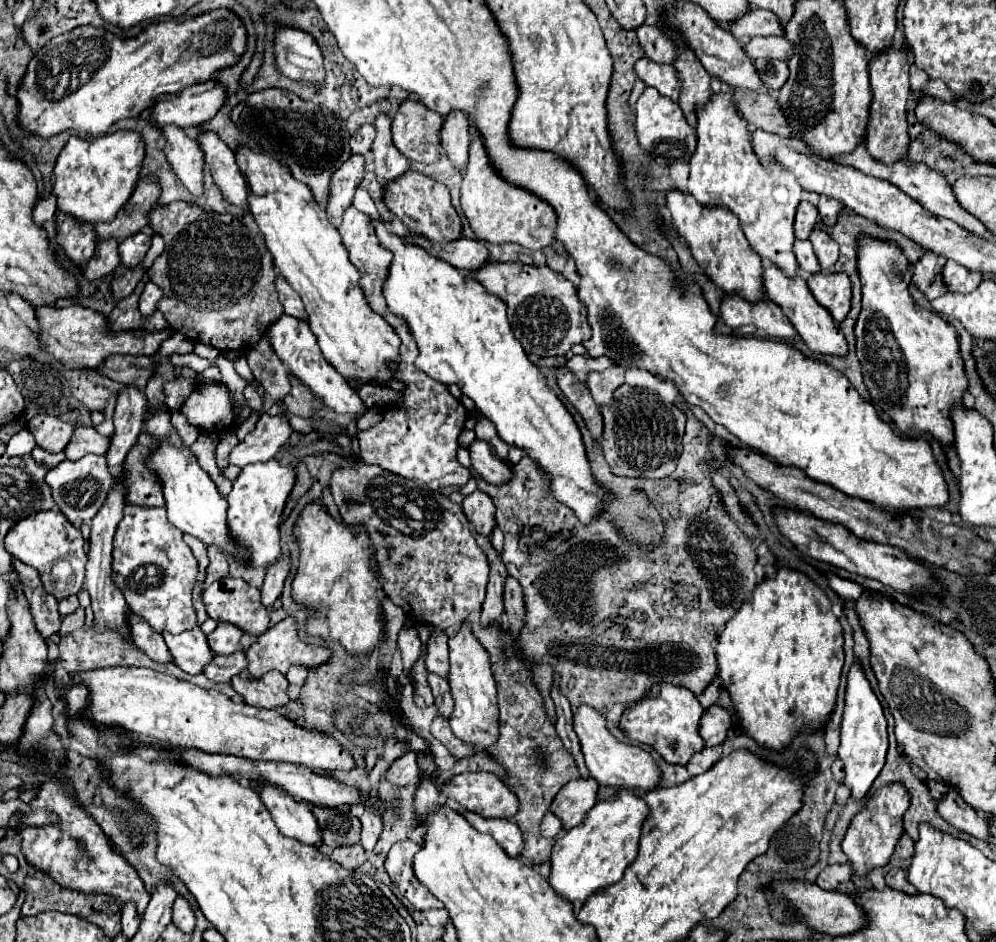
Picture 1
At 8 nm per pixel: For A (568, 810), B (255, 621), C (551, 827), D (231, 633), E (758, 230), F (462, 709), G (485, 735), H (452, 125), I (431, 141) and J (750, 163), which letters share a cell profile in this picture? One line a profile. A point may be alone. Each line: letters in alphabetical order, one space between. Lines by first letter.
A
B
C
D
E J
F G
H
I

